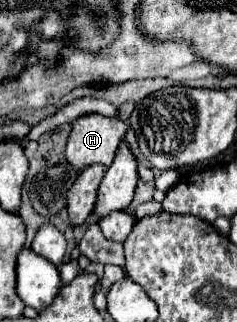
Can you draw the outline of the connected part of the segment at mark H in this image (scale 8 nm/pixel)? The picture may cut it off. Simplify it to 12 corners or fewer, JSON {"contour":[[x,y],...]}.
{"contour":[[99,113],[73,121],[67,161],[79,171],[109,167],[125,135]]}

